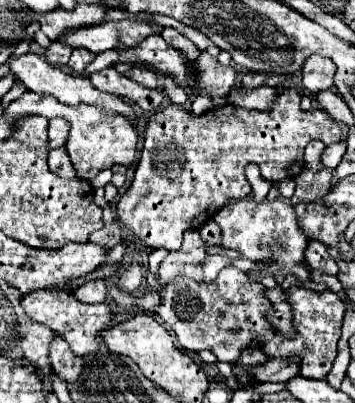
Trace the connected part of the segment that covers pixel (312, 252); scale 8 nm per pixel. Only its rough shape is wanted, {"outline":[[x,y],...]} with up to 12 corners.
{"outline":[[310,241],[304,255],[310,269],[338,275],[324,243]]}

